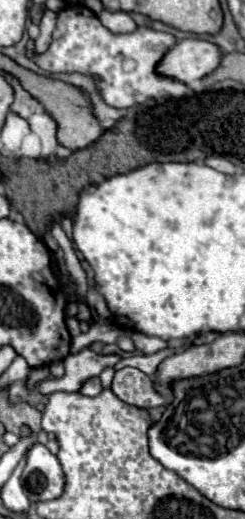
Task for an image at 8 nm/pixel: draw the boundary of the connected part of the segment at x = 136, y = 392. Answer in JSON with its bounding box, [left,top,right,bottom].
[111,367,167,408]

